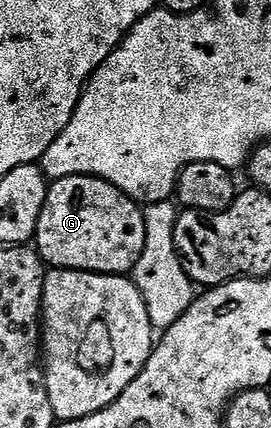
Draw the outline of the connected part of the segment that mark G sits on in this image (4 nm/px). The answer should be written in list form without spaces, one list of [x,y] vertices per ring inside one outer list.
[[[75,174],[55,179],[49,185],[34,239],[36,253],[49,267],[128,276],[138,264],[144,244],[146,220],[141,203],[127,198],[114,184]]]

